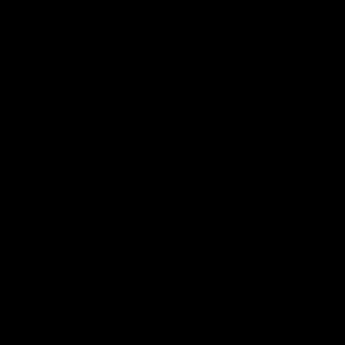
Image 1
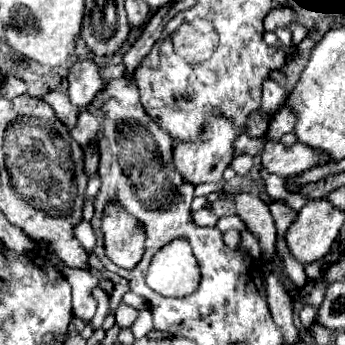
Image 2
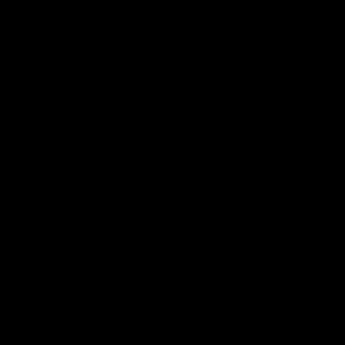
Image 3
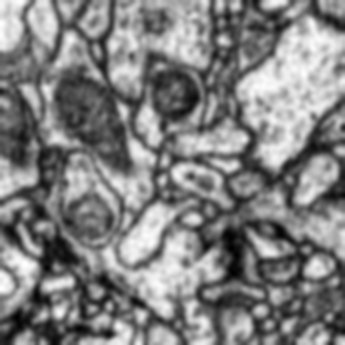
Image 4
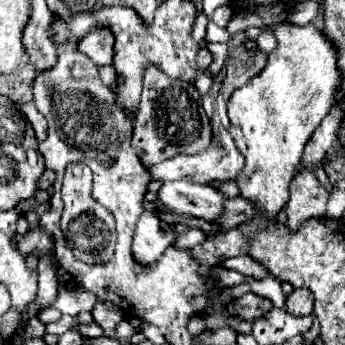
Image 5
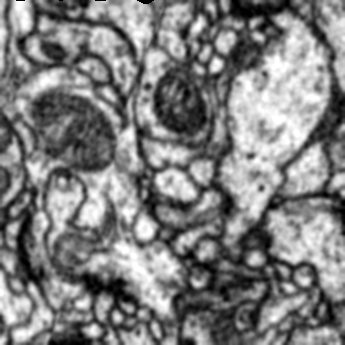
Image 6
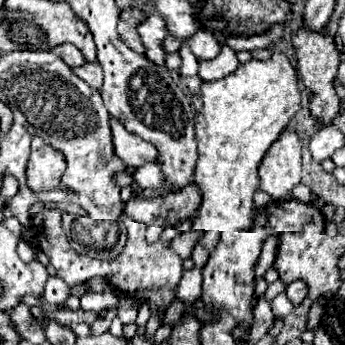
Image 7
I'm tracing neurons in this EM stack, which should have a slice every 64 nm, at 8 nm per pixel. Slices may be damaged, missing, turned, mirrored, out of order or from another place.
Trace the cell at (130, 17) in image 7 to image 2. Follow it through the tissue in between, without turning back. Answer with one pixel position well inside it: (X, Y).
(173, 89)

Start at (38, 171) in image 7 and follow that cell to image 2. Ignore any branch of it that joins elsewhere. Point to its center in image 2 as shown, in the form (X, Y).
(125, 241)

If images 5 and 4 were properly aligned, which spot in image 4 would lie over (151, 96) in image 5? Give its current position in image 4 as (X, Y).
(150, 76)

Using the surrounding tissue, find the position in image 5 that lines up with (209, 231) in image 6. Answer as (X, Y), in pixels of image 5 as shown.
(221, 243)

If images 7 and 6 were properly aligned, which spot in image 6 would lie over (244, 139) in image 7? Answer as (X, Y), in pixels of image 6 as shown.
(271, 141)

